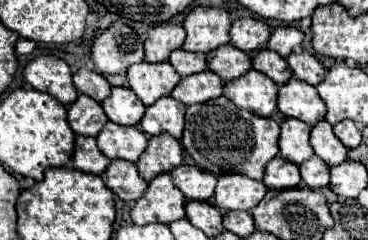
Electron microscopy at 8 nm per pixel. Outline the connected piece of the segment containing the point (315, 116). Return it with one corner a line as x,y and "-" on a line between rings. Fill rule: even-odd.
291,78
287,86
279,88
277,108
285,116
299,118
309,126
323,120
325,116
325,102
319,98
317,90
307,82
299,82
297,78

